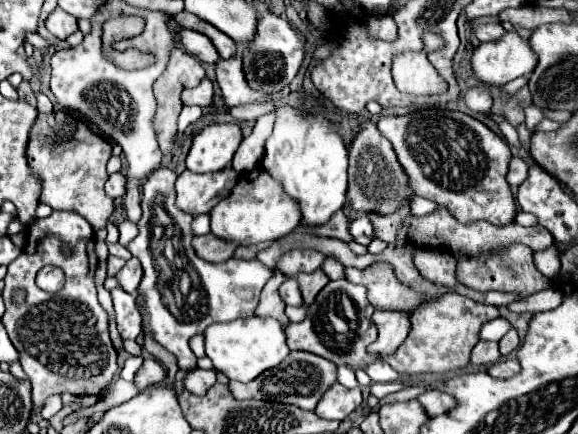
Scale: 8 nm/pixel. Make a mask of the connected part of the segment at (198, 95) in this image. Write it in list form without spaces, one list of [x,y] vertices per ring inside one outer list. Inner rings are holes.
[[[205,77],[197,87],[185,89],[181,93],[183,105],[199,105],[199,107],[209,107],[213,103],[213,83]]]

